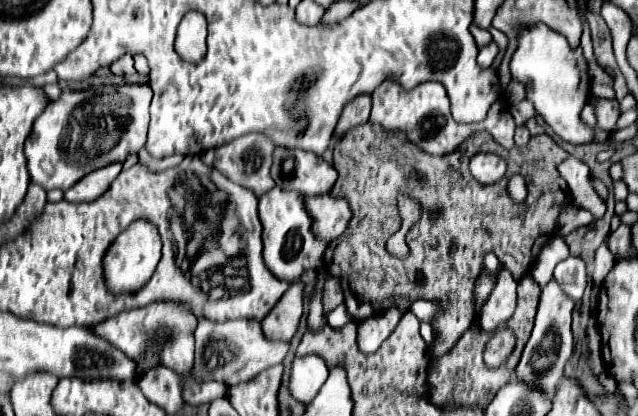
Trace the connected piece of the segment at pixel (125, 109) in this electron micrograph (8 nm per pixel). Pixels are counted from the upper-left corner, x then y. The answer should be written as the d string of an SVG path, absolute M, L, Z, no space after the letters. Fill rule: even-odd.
M125 84L113 92L105 90L105 94L115 94L117 100L111 102L111 108L103 110L103 120L99 118L99 122L95 122L95 108L89 106L91 102L83 98L83 92L65 90L59 100L45 108L35 122L35 134L29 136L25 144L31 182L43 186L45 190L67 190L89 172L113 162L123 162L129 154L137 154L145 146L149 130L149 104L153 96L149 84Z

